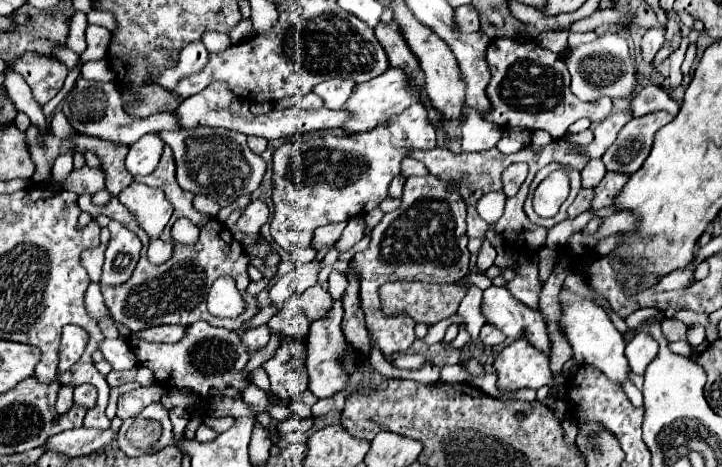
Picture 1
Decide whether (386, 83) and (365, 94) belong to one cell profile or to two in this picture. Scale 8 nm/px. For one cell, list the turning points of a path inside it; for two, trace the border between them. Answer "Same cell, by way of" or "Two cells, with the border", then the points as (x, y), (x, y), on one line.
Same cell, by way of (375, 92)

